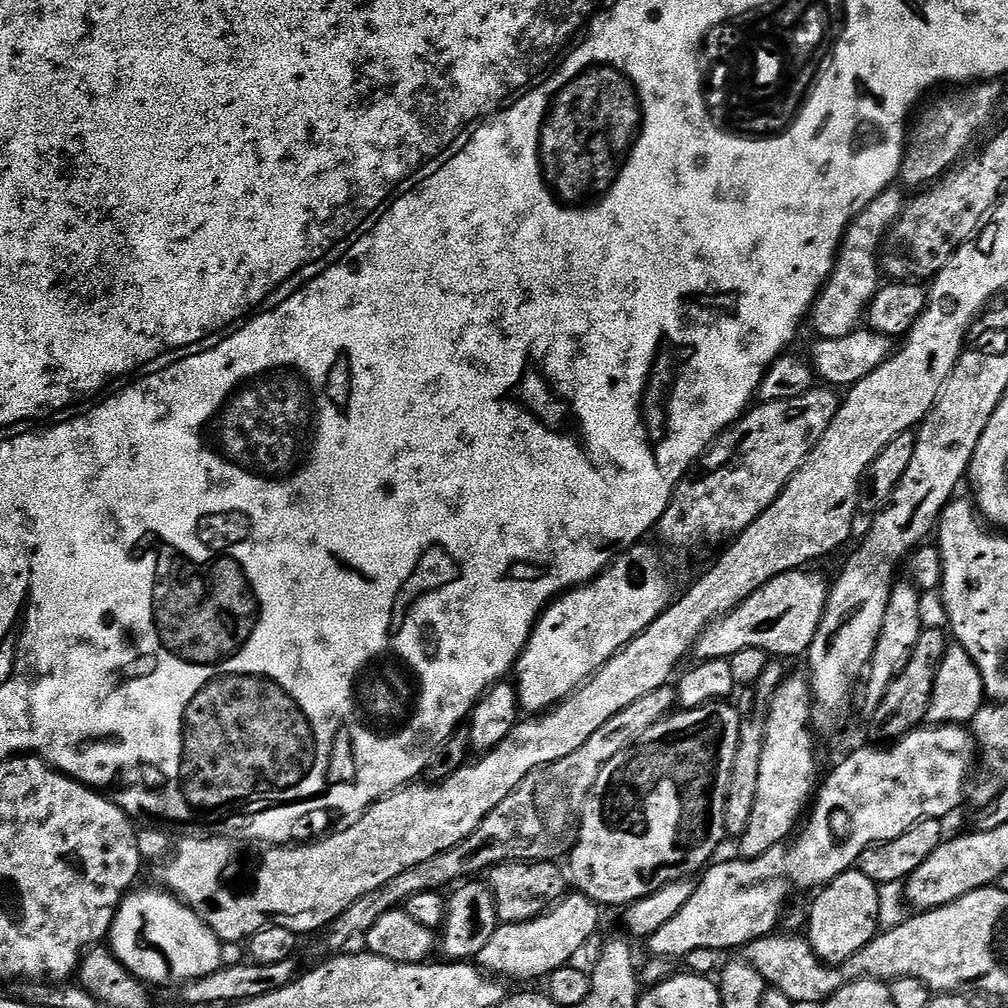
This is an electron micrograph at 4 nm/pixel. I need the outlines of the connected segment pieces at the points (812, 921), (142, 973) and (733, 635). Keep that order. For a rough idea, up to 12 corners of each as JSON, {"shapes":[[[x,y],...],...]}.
{"shapes":[[[851,868],[815,895],[806,939],[839,966],[879,933],[879,885]],[[132,890],[112,954],[149,986],[222,966],[222,942],[171,892]],[[816,570],[787,572],[715,620],[697,661],[803,657],[828,605]]]}

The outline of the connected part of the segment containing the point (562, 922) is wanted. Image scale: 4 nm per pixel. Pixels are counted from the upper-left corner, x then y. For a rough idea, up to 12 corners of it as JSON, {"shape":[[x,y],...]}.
{"shape":[[565,895],[538,918],[500,924],[474,957],[509,981],[575,961],[600,912]]}

